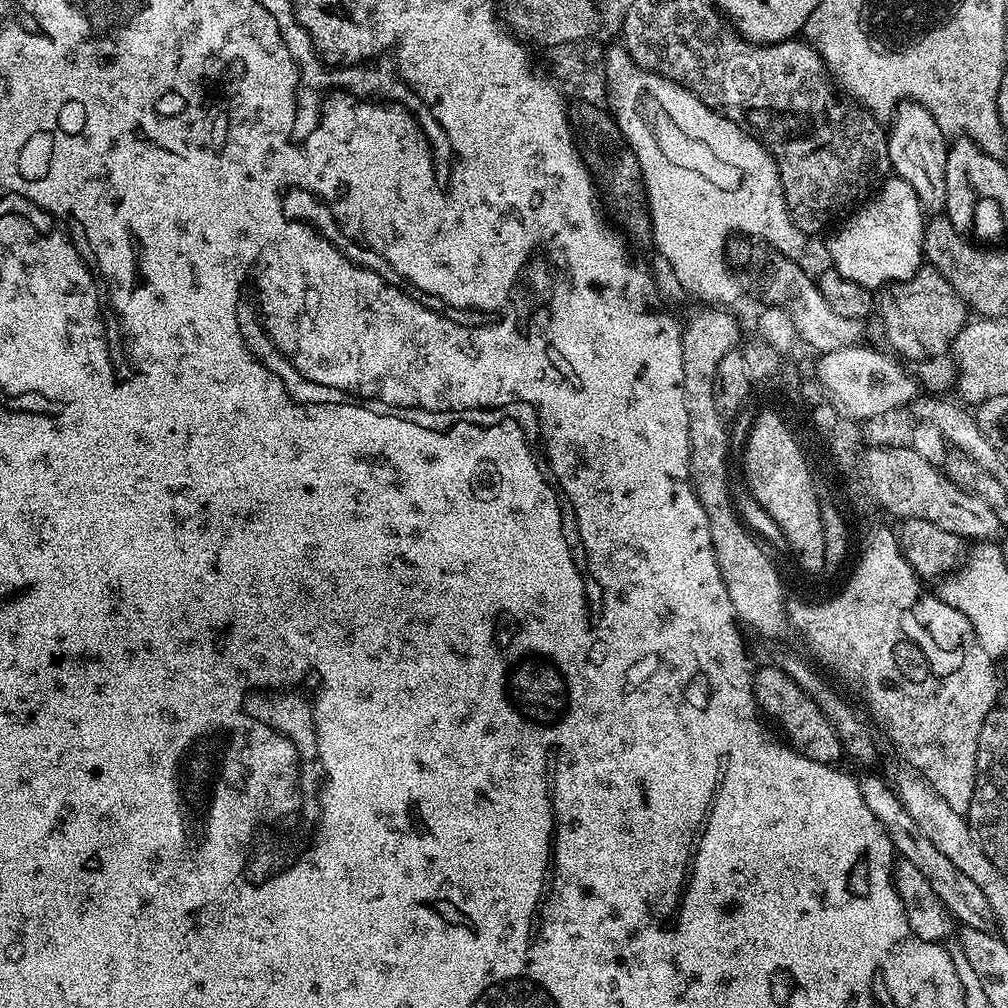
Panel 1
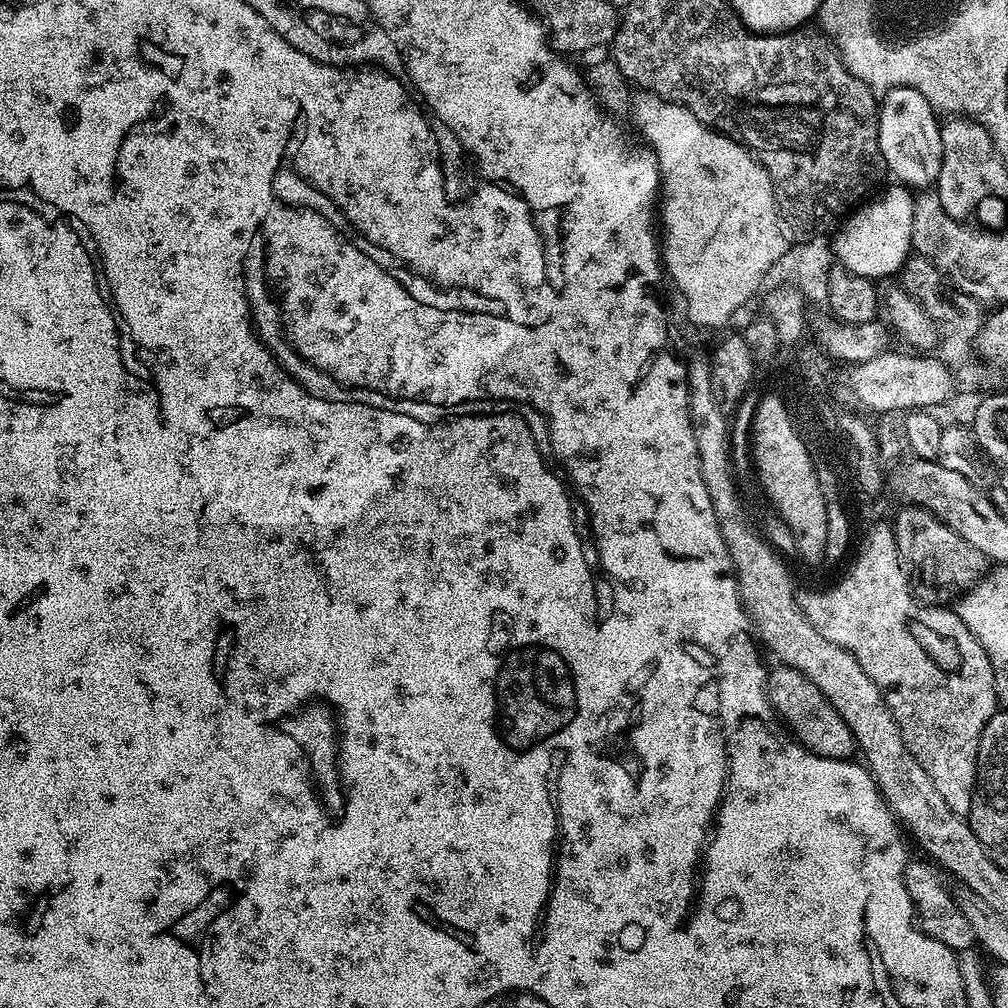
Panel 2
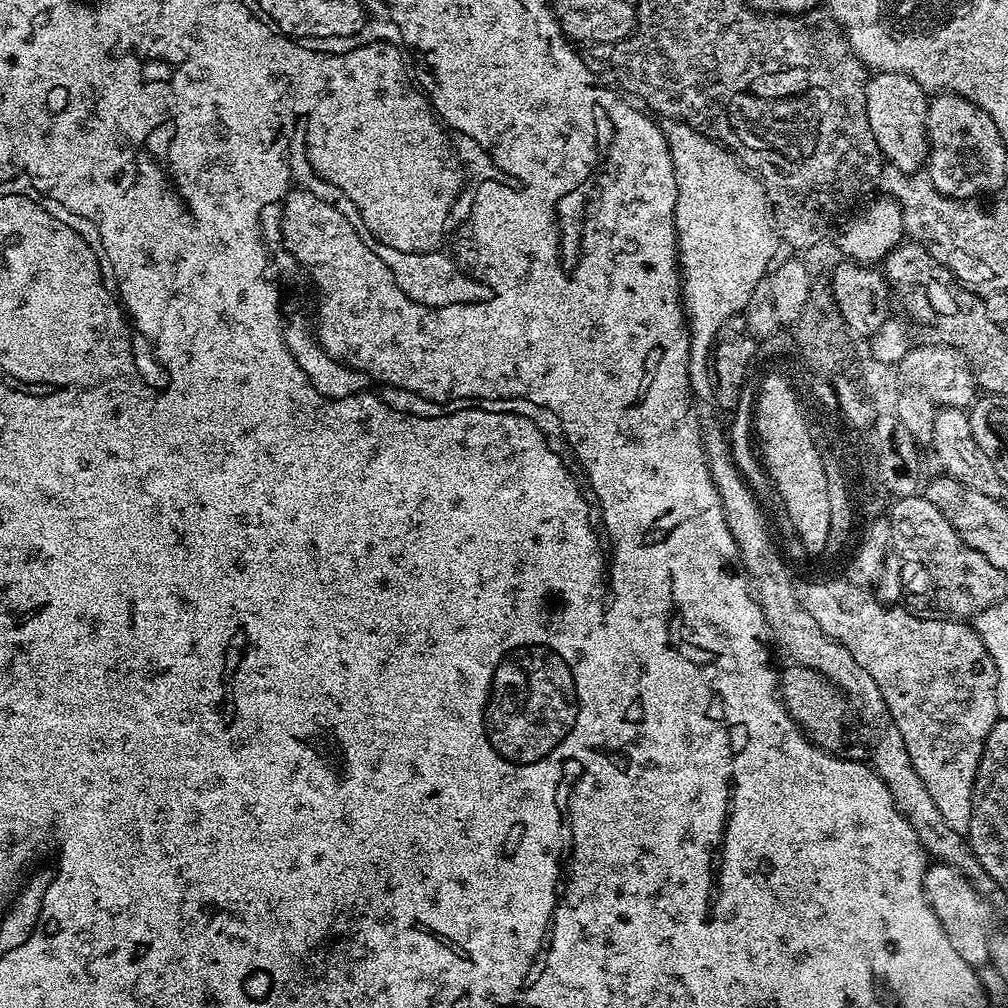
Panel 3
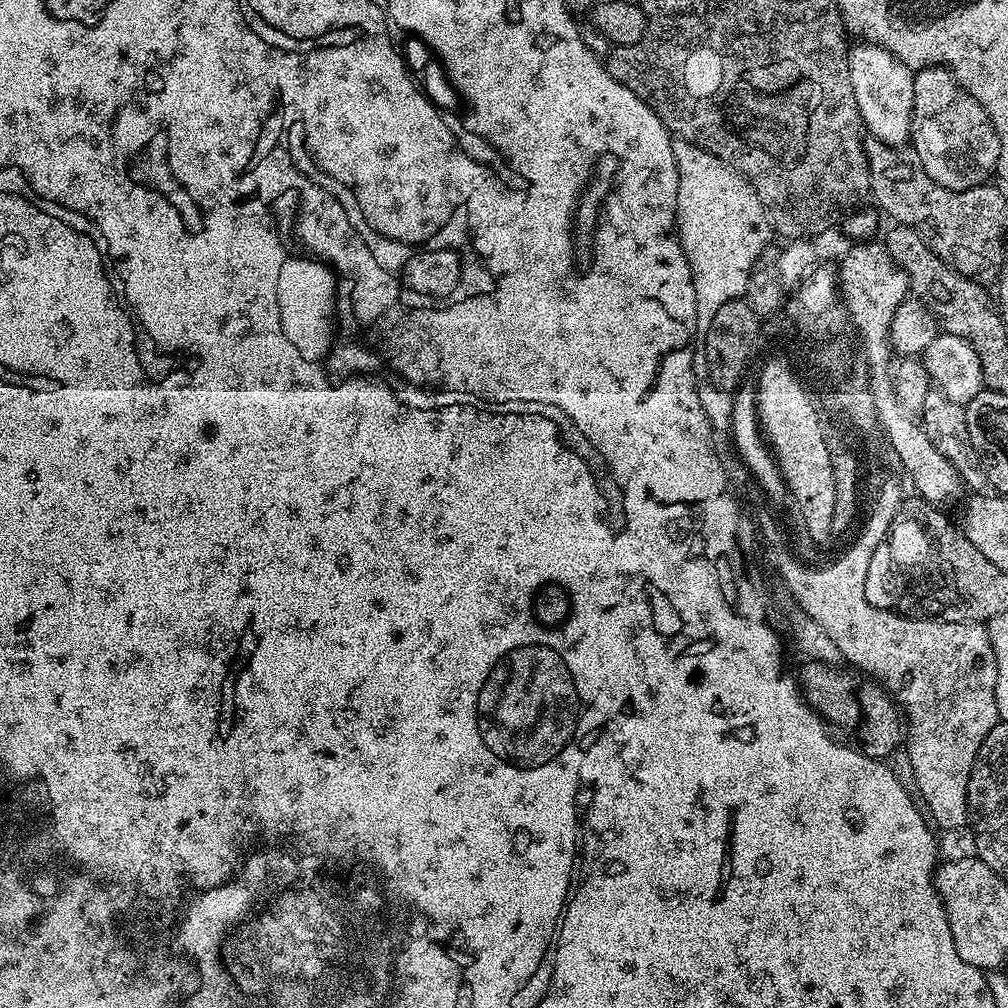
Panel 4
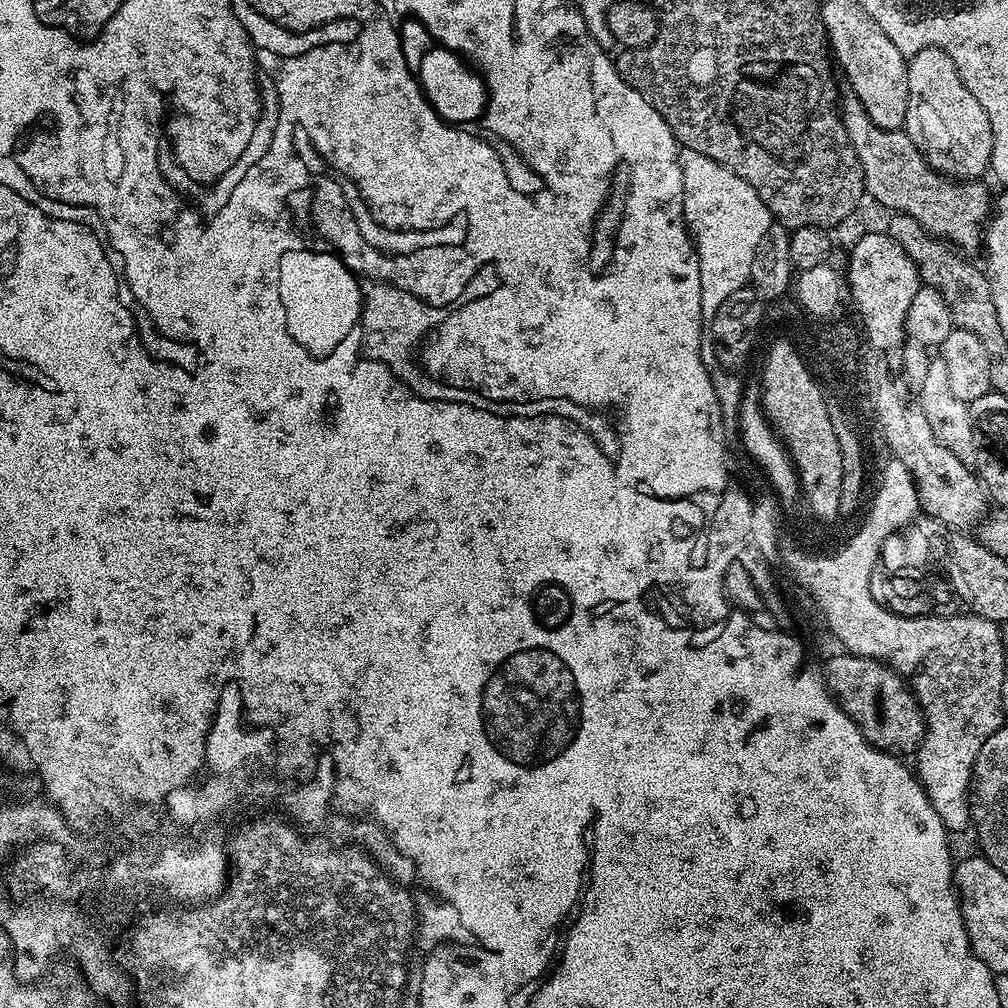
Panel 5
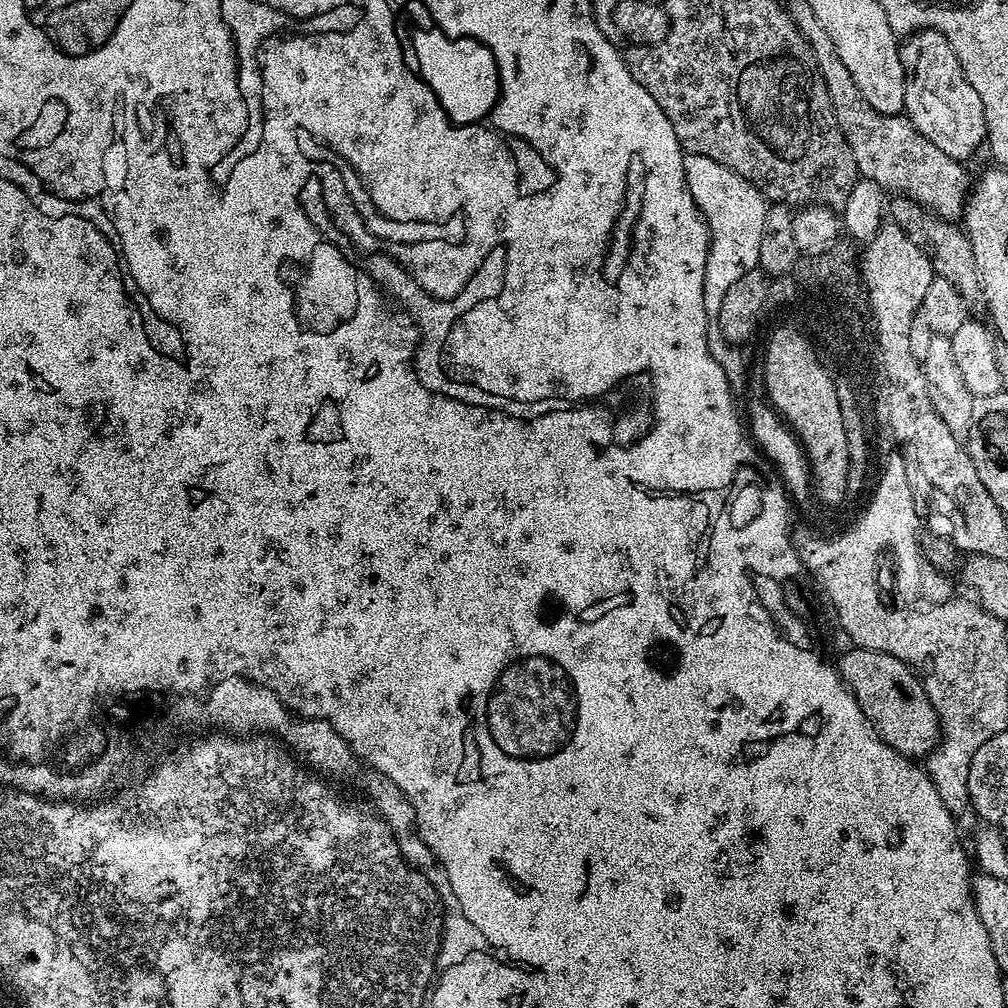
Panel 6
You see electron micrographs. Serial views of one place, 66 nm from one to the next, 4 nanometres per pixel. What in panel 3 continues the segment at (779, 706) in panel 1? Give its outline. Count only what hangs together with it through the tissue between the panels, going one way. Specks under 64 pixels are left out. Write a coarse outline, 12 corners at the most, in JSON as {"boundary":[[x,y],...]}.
{"boundary":[[789,663],[780,701],[823,752],[844,756],[844,693]]}

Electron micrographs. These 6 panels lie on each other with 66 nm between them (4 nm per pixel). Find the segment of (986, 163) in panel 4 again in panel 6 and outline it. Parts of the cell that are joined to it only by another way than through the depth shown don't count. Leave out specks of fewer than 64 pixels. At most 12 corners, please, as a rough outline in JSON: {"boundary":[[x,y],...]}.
{"boundary":[[948,39],[900,44],[903,115],[968,162],[988,138],[978,90]]}

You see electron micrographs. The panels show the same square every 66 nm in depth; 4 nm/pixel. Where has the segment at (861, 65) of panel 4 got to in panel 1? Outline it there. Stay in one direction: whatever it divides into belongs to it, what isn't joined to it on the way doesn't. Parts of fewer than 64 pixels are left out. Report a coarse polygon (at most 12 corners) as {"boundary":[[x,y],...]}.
{"boundary":[[915,102],[890,120],[891,171],[925,213],[946,202],[949,141]]}

